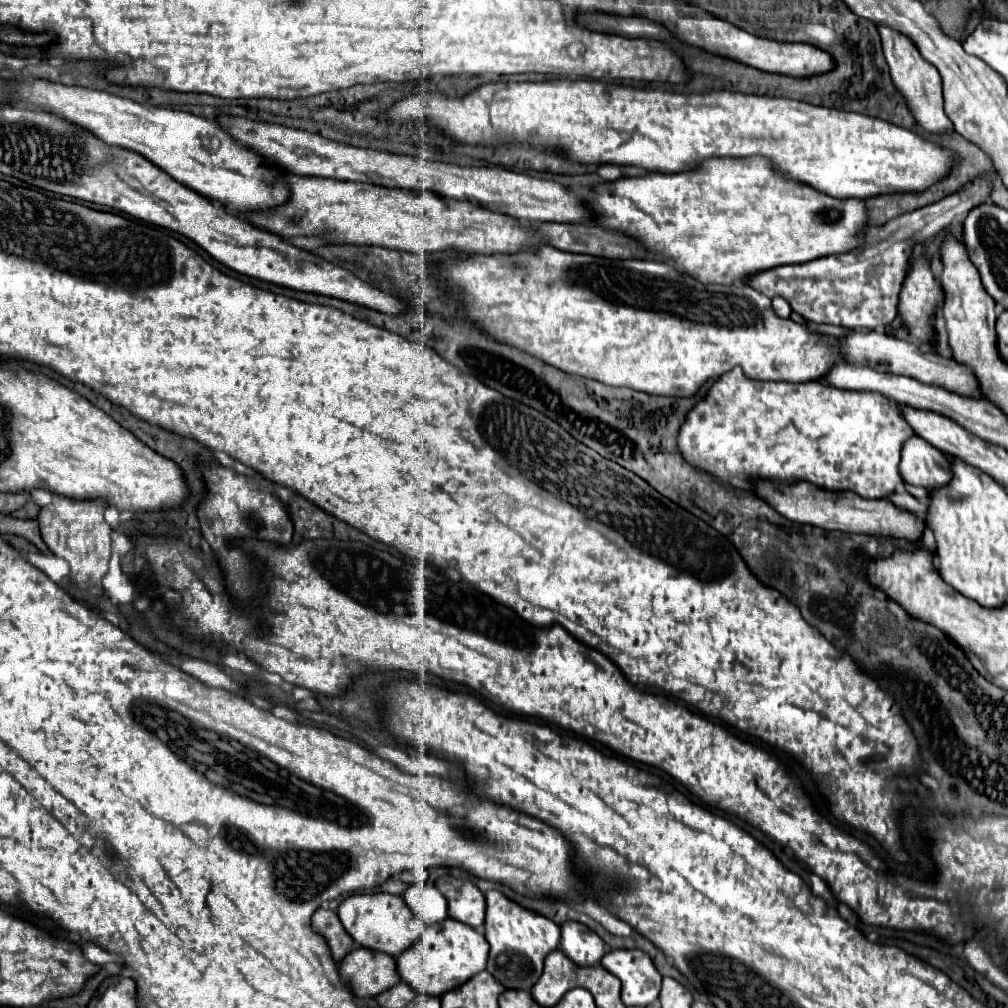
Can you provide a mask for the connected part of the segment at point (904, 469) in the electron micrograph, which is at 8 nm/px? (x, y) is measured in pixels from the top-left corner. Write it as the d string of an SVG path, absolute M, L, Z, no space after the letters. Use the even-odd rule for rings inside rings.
M911 436L901 450L899 472L907 484L933 488L951 480L947 456L919 436Z

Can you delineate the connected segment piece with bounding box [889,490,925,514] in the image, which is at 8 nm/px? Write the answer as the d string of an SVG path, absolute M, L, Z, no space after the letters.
M897 490L897 492L893 492L893 494L889 496L889 500L891 500L893 504L897 504L899 508L903 508L903 510L911 510L911 512L925 514L925 506L919 504L919 500L913 498L913 496L911 496L909 492L905 492L905 490Z

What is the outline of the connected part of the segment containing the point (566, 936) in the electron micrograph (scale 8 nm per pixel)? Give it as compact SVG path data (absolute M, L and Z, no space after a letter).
M579 922L561 924L561 946L559 946L575 964L595 966L605 954L605 942Z

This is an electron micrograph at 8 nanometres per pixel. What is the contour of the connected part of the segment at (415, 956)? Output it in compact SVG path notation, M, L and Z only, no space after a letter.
M447 918L443 922L425 926L423 934L397 958L397 972L401 980L407 982L415 992L441 996L447 990L459 988L471 976L481 972L487 964L487 956L489 942L483 934L459 920Z

